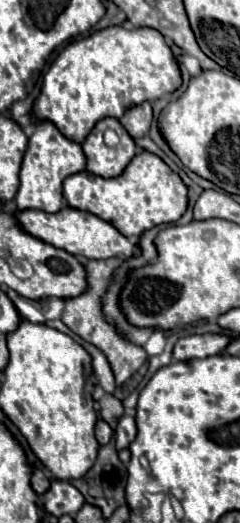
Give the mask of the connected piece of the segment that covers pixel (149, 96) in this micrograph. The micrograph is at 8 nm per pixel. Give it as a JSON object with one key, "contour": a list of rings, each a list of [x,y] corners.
{"contour":[[[109,26],[105,30],[93,32],[91,36],[85,36],[83,40],[75,40],[75,42],[67,44],[59,52],[59,56],[55,58],[55,62],[49,66],[47,74],[43,76],[41,94],[33,102],[31,114],[41,122],[43,120],[53,122],[65,138],[81,144],[101,118],[107,118],[107,116],[121,118],[127,108],[137,106],[145,100],[153,102],[157,98],[161,98],[163,94],[175,92],[179,86],[181,86],[179,66],[171,54],[171,48],[167,46],[165,38],[161,34],[157,34],[157,30]]]}

